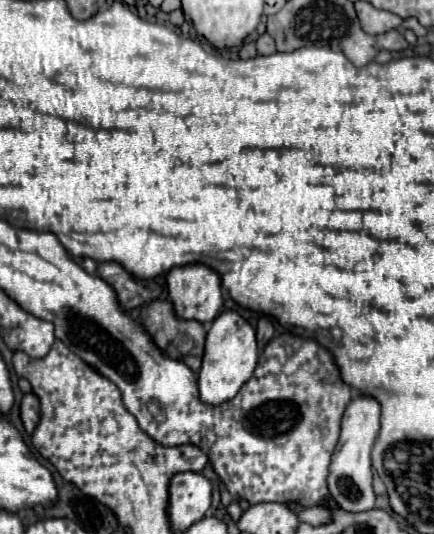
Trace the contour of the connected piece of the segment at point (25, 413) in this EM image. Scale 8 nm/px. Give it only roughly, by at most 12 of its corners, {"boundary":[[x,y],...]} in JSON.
{"boundary":[[24,394],[20,416],[26,432],[38,424],[40,402],[36,394]]}

